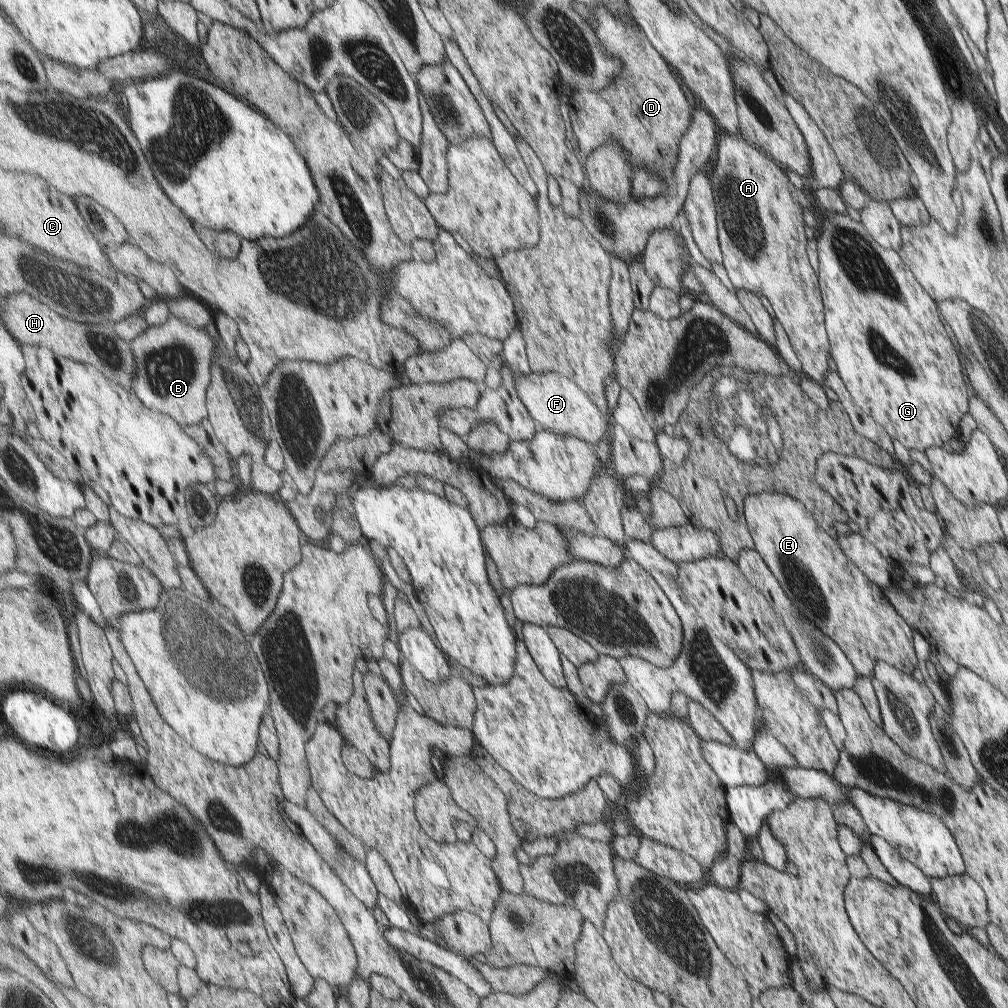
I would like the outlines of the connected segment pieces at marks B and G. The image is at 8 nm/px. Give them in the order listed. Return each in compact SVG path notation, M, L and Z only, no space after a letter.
M169 316L164 324L149 326L141 336L129 343L137 361L134 378L135 394L148 407L169 414L181 426L201 424L208 416L208 388L215 344L205 329L197 329L176 316Z
M827 211L823 222L821 222L822 235L816 239L816 251L818 254L818 272L820 278L821 298L824 312L824 326L827 328L827 335L831 346L833 362L836 373L839 375L843 386L849 392L853 402L866 414L885 430L890 438L897 439L906 449L919 448L924 452L927 446L942 447L957 430L957 420L967 412L967 390L963 384L963 376L959 370L957 354L953 350L953 344L937 316L937 308L933 304L933 298L916 281L916 277L907 267L907 264L900 258L898 252L894 250L884 250L866 230L863 224L847 218L845 213L839 214L835 211Z

